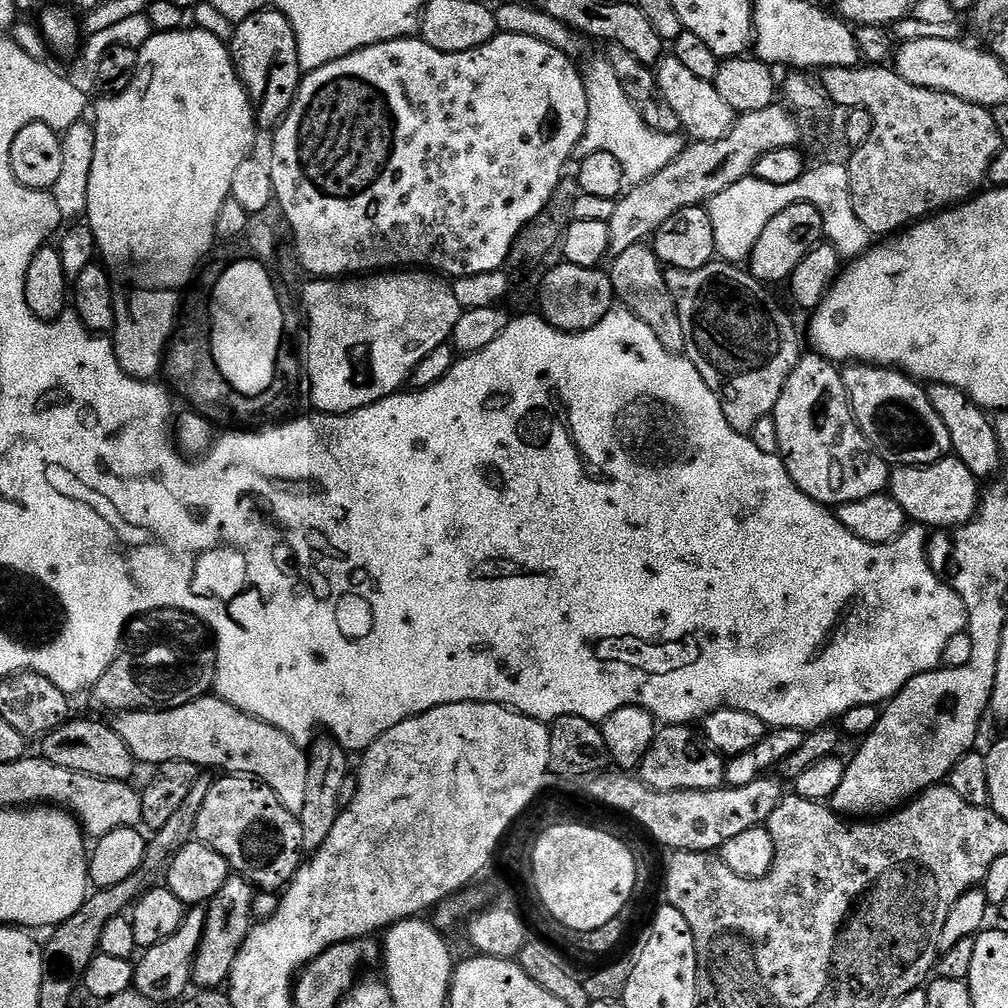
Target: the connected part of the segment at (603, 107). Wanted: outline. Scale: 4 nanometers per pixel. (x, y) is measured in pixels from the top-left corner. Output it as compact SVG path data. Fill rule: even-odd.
M606 58L594 61L592 68L585 67L582 75L588 95L588 121L574 153L577 161L585 160L595 152L614 154L624 171L625 185L635 186L654 178L654 174L670 166L670 162L684 151L686 140L683 135L658 134L658 130L650 130L650 126L642 122L642 114L638 114L630 98L626 98L626 90L622 90L622 82L618 82L618 74L614 74L614 66L610 66Z

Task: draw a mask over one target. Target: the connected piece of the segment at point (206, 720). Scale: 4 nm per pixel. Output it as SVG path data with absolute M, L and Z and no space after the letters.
M215 694L200 696L177 708L121 712L115 717L116 732L130 746L141 765L159 766L166 762L194 762L201 770L243 774L270 786L286 810L300 813L306 799L308 752L282 730L238 710Z

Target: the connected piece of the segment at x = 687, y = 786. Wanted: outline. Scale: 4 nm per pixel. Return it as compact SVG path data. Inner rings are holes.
M670 724L661 727L656 733L654 742L650 750L646 750L646 758L642 758L638 769L639 779L644 781L646 786L650 786L659 792L677 792L678 790L714 790L725 787L724 769L726 767L725 757L720 755L714 746L708 744L708 739L699 731L695 732L695 727L686 724Z

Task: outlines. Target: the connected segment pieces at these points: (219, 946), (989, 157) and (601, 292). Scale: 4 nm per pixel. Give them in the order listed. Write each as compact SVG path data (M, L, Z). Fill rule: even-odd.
M240 874L229 875L226 886L214 894L214 898L206 905L208 918L202 942L198 946L198 954L192 963L192 979L200 990L220 990L227 985L228 976L234 966L234 958L242 950L246 942L254 917L252 917L252 888L245 877Z
M834 66L833 68L822 68L818 72L818 83L833 105L841 104L844 110L864 108L874 122L874 130L870 130L870 138L866 138L866 142L862 142L862 146L855 149L851 153L852 157L847 157L846 160L848 173L850 174L850 194L854 202L854 214L858 214L859 220L862 221L862 226L866 226L866 230L873 237L891 237L893 234L899 233L901 230L937 212L943 212L955 205L963 204L965 200L972 199L985 187L988 171L990 170L990 162L994 162L994 158L998 155L1001 148L1005 147L1006 142L998 134L998 126L994 122L992 112L989 109L966 102L954 94L946 94L938 90L914 86L910 82L906 82L906 78L899 76L891 67L857 66L855 68L843 68L842 66Z
M560 262L543 273L540 286L540 292L538 288L541 308L539 311L544 319L560 332L590 330L598 326L598 322L602 322L602 318L606 318L606 314L614 307L612 277L600 268L587 268Z

